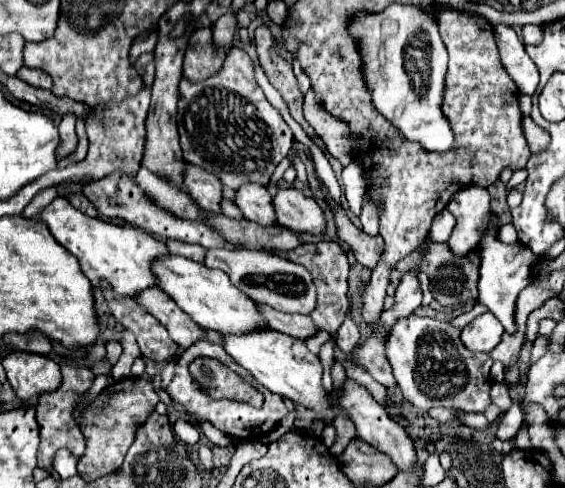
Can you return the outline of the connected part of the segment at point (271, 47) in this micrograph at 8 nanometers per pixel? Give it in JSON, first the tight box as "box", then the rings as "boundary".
{"box":[255,25,327,153],"boundary":[[[261,25],[255,29],[255,41],[257,41],[257,57],[259,57],[259,65],[263,67],[269,83],[283,95],[291,117],[303,127],[303,131],[311,137],[311,141],[323,149],[327,153],[325,143],[321,141],[321,137],[317,137],[315,129],[305,121],[303,117],[303,93],[297,85],[297,77],[293,73],[293,67],[287,59],[283,59],[279,55],[279,51],[275,49],[275,39],[269,31],[269,27]]]}

